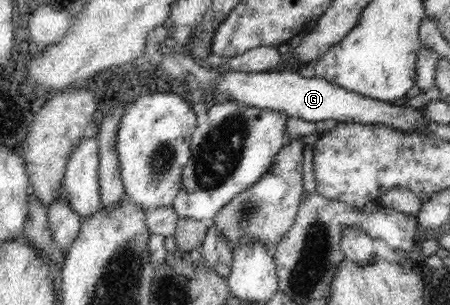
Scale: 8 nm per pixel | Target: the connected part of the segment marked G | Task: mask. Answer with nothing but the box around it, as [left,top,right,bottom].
[213,71,433,133]

